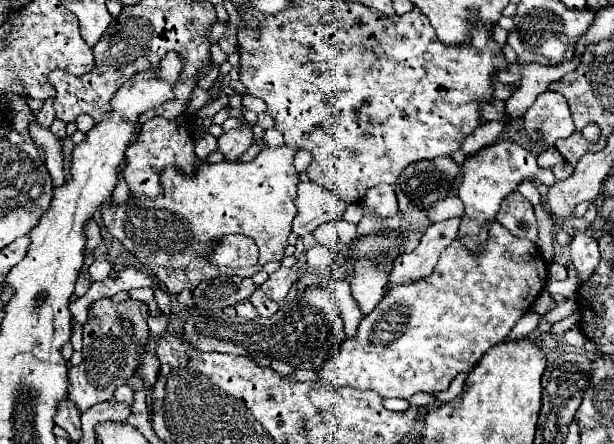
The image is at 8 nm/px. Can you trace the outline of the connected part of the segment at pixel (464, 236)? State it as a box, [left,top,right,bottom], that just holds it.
[457,141,556,255]

